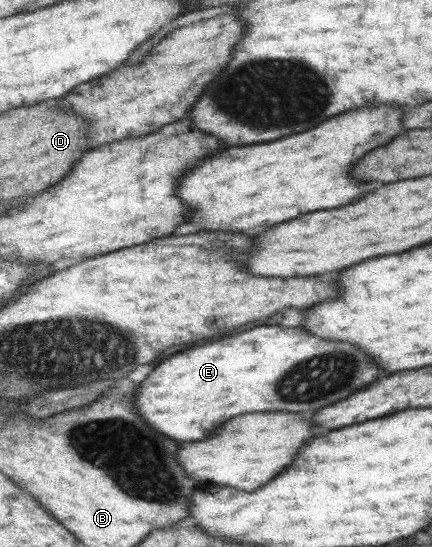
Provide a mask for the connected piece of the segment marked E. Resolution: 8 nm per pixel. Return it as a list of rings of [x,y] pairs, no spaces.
[[[258,326],[168,358],[140,384],[136,406],[140,414],[166,436],[178,442],[198,442],[206,440],[208,432],[212,436],[224,422],[240,414],[286,410],[304,412],[310,418],[318,410],[376,382],[380,374],[386,374],[386,370],[378,368],[378,364],[354,344],[322,340],[302,327]]]

